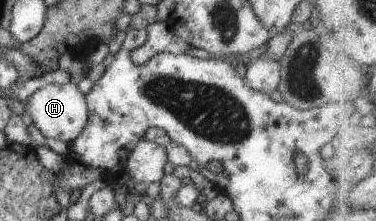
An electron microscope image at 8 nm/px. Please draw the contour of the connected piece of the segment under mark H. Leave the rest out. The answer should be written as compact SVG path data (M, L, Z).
M70 82L61 85L47 84L38 88L28 97L27 110L30 123L40 130L43 137L61 140L68 144L78 136L88 117L84 96L78 91L78 87Z

